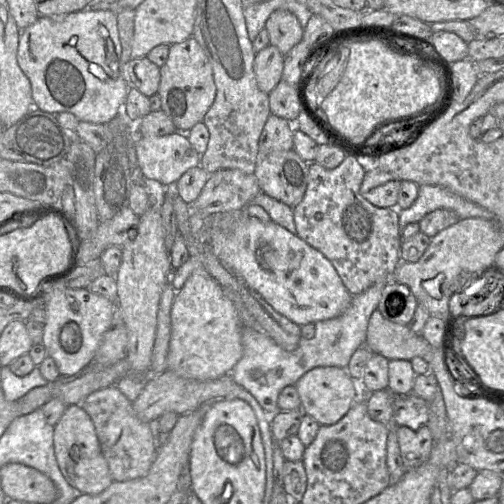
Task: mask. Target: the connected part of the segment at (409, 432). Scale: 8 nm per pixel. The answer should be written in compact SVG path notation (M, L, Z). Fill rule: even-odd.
M427 425L417 430L406 426L398 426L396 434L406 469L417 468L429 459L434 441Z

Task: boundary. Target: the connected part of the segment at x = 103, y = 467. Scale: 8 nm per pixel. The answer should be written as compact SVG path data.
M68 405L54 426L54 454L66 481L81 494L97 495L113 482L92 419L81 405Z

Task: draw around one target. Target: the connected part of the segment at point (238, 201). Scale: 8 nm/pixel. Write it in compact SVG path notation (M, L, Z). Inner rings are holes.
M234 168L220 169L212 173L200 195L188 204L189 217L193 214L213 214L246 208L261 192L259 182L254 173L244 173Z

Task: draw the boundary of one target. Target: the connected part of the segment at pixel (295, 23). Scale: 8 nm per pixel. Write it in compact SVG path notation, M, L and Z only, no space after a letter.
M285 9L274 10L265 23L265 29L270 44L276 46L283 55L303 39L303 27L298 18Z

